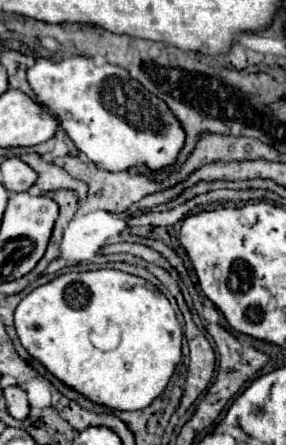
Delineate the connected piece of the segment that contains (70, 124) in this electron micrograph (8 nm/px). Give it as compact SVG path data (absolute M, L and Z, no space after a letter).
M69 56L61 62L37 58L27 70L27 80L39 104L49 106L59 118L75 148L103 170L123 172L143 164L151 172L161 172L177 162L185 146L185 130L169 106L119 66L107 62L95 66L85 56Z

